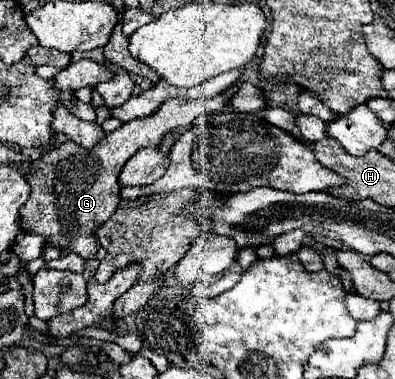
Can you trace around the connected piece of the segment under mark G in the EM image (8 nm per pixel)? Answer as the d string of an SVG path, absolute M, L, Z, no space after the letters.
M223 92L223 96L215 96L211 100L167 100L149 118L125 122L119 130L105 134L105 138L101 138L93 148L81 148L75 142L65 142L33 160L33 170L25 174L25 180L31 186L31 196L19 208L21 230L27 234L47 236L43 248L51 244L63 252L79 254L85 260L95 258L99 250L95 228L99 228L103 220L115 212L115 206L121 200L117 176L123 164L141 148L159 146L167 132L191 124L197 116L225 110L227 96L231 96L231 92Z

